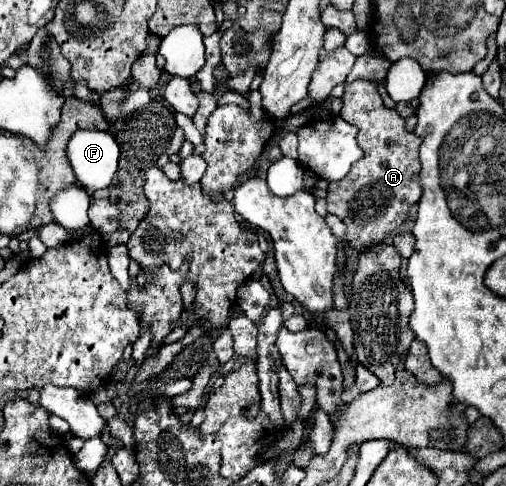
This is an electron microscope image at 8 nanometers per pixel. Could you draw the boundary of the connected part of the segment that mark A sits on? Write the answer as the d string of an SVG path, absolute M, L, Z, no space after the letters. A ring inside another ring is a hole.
M357 79L347 83L341 99L341 117L359 127L357 143L365 155L351 167L345 179L329 183L327 209L347 225L347 245L363 253L363 249L381 243L391 231L395 231L405 221L409 207L419 201L421 165L417 153L421 137L405 129L405 119L395 109L383 107L381 95L373 81Z

